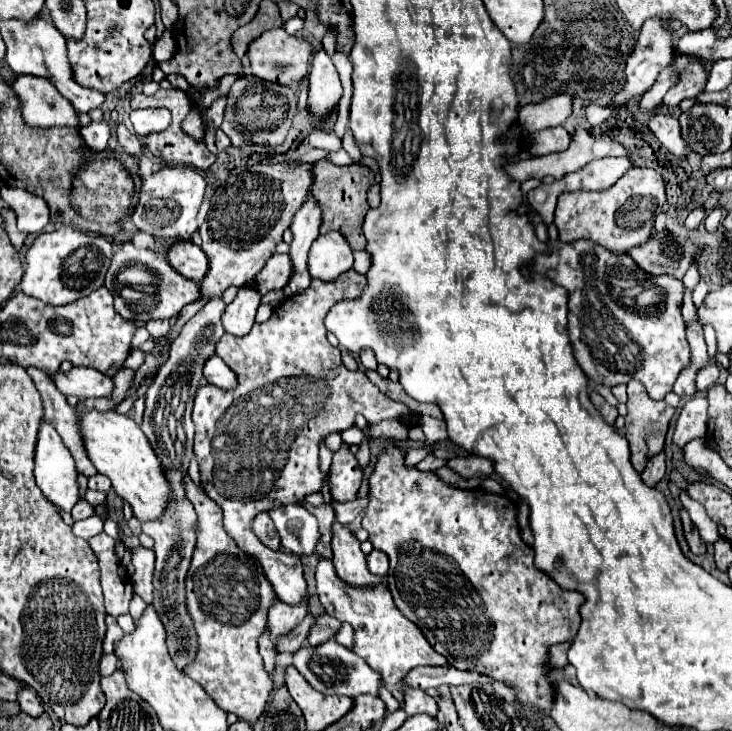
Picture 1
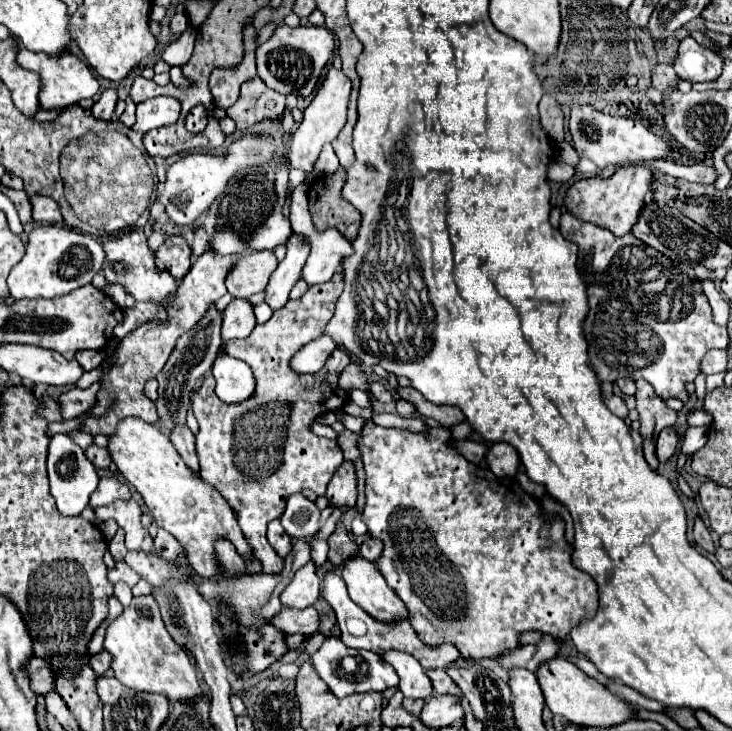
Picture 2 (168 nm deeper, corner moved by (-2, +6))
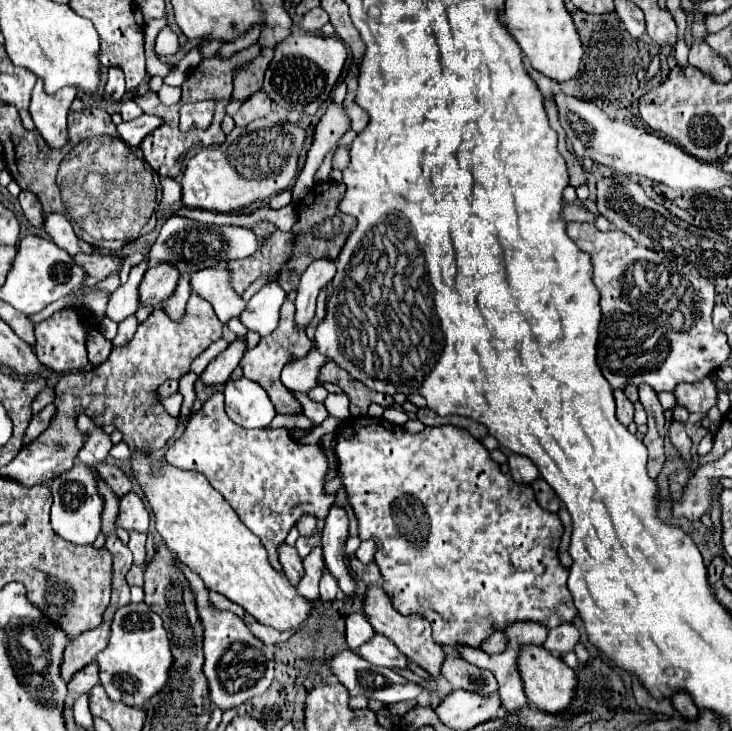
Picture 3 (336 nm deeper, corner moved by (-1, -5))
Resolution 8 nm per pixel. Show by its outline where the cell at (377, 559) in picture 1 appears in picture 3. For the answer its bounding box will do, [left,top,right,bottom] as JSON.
[354,541,376,563]

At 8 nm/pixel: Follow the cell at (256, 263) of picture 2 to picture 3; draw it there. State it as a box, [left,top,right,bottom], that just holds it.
[190,267,246,323]

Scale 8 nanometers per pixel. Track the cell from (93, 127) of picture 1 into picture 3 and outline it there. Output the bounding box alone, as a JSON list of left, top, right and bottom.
[104,69,126,101]

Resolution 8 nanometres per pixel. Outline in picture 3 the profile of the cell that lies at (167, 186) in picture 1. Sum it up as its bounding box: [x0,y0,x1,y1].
[182,117,308,213]

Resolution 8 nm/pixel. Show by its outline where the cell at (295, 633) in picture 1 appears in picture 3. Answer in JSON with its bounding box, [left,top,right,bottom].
[178,561,274,711]

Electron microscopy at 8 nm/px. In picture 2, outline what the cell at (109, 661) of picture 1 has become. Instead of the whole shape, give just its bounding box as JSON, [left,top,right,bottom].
[91,650,111,676]

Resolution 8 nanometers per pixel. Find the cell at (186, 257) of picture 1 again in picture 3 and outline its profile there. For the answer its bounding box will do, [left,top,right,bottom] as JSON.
[138,263,180,307]

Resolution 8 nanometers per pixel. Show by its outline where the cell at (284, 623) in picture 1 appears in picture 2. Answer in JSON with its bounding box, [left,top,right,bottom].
[281,562,321,610]

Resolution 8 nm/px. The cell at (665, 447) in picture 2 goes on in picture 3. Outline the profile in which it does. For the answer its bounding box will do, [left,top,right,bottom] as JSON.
[668,419,692,459]

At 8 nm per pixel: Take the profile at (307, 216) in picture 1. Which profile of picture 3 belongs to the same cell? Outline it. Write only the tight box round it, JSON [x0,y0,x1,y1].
[242,283,286,335]

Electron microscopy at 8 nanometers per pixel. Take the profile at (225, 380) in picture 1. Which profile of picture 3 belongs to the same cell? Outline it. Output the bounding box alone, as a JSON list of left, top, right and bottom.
[224,379,276,429]

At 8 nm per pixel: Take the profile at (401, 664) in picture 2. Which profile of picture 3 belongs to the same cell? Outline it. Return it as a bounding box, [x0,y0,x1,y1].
[358,633,408,667]

